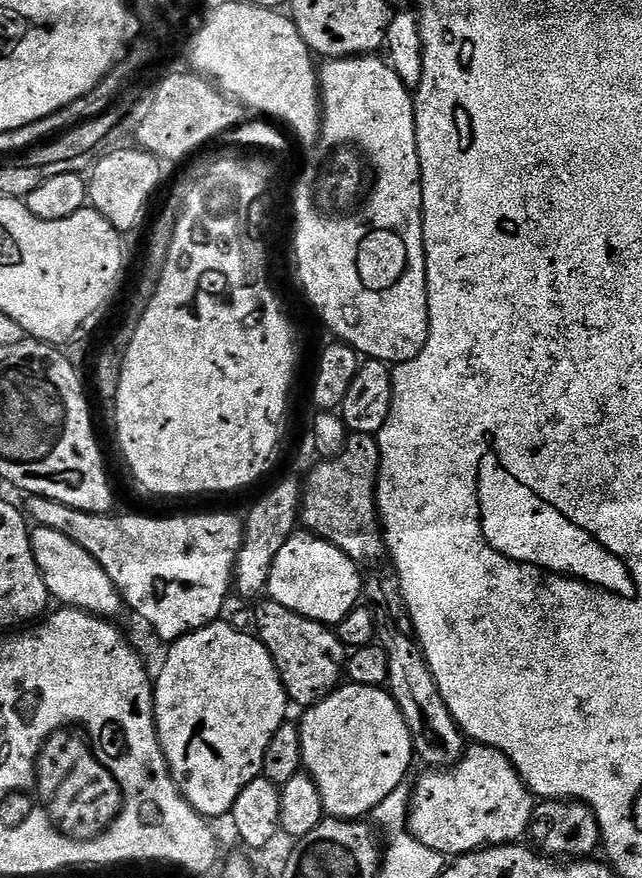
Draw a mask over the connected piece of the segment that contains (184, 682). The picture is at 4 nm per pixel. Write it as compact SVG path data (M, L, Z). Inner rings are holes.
M213 622L204 628L196 628L190 634L186 634L180 640L171 641L168 657L164 660L164 665L160 668L160 673L154 676L154 691L156 694L156 733L160 739L160 745L164 751L164 757L168 763L168 769L176 777L176 785L180 788L180 793L194 806L194 810L199 816L213 818L212 816L227 817L234 806L234 798L242 794L242 790L253 780L255 776L261 775L264 771L264 759L266 758L266 746L270 746L270 738L278 730L278 726L286 723L284 716L290 709L290 701L282 678L276 669L276 663L271 654L266 650L266 646L258 638L247 640L244 636L236 633L236 628L232 624L225 622ZM224 748L232 748L232 760L224 760Z

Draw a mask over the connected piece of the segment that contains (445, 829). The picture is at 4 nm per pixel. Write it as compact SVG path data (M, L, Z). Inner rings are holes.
M473 743L455 766L427 772L428 774L414 784L406 825L409 835L424 846L446 858L455 858L479 851L488 845L519 843L529 833L536 798L526 787L508 756L498 749Z

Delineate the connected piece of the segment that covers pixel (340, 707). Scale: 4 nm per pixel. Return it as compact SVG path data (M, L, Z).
M348 682L337 688L336 691L331 692L322 702L318 702L312 708L307 709L303 715L304 721L299 721L298 724L300 737L302 738L302 754L304 755L303 767L318 786L318 794L322 794L322 806L329 817L338 820L358 820L367 817L367 812L368 815L375 813L376 808L382 802L382 798L386 798L399 784L405 783L406 777L404 775L407 774L412 760L414 762L412 738L407 723L404 721L403 715L400 713L390 691L385 690L383 687L367 688L361 684Z

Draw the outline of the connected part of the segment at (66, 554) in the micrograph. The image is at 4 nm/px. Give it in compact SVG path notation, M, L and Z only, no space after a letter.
M39 526L31 529L32 549L38 562L38 570L46 582L46 590L53 601L70 608L80 608L83 612L91 612L94 616L116 618L122 609L122 597L114 582L102 570L100 563L92 557L78 542L66 538L58 530L50 530Z

